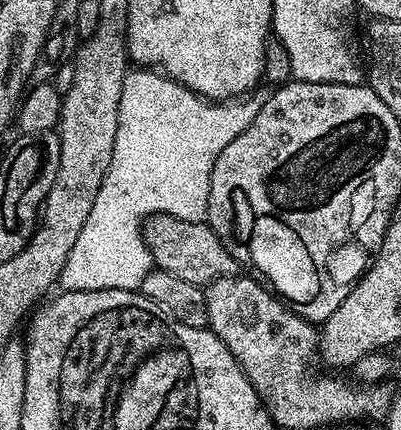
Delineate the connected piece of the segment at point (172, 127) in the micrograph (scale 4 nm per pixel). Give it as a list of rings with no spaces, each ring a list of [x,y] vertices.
[[[139,66],[129,70],[124,75],[124,81],[122,82],[122,98],[118,106],[118,134],[114,142],[112,161],[108,167],[106,178],[98,190],[98,198],[94,198],[94,210],[90,210],[90,218],[86,218],[86,226],[82,226],[82,234],[78,234],[78,242],[74,242],[74,250],[70,250],[70,254],[66,258],[66,266],[62,270],[58,281],[59,287],[70,292],[110,290],[111,288],[117,288],[118,290],[139,289],[142,278],[146,278],[146,274],[153,271],[154,268],[152,255],[144,241],[142,231],[144,221],[149,216],[159,216],[161,214],[173,216],[186,222],[201,222],[207,217],[208,199],[210,198],[210,178],[214,170],[214,162],[218,162],[218,154],[222,154],[222,150],[226,150],[226,146],[230,146],[230,142],[234,142],[234,138],[238,138],[238,134],[242,134],[242,130],[246,130],[246,126],[250,126],[250,122],[254,122],[254,118],[258,118],[258,110],[261,103],[261,97],[256,97],[256,94],[249,95],[247,99],[237,98],[227,102],[213,102],[204,99],[203,96],[199,96],[196,92],[191,92],[186,86],[182,86],[177,80],[171,80],[170,77],[165,76],[162,72]]]

